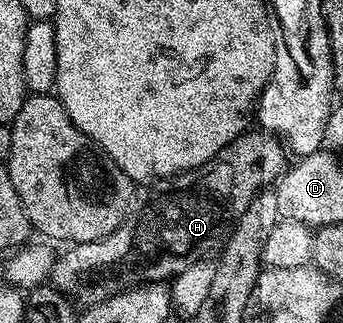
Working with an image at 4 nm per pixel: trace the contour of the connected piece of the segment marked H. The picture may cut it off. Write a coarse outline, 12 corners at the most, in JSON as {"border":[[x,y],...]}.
{"border":[[239,134],[148,185],[49,277],[80,307],[222,251],[280,178],[273,134]]}

